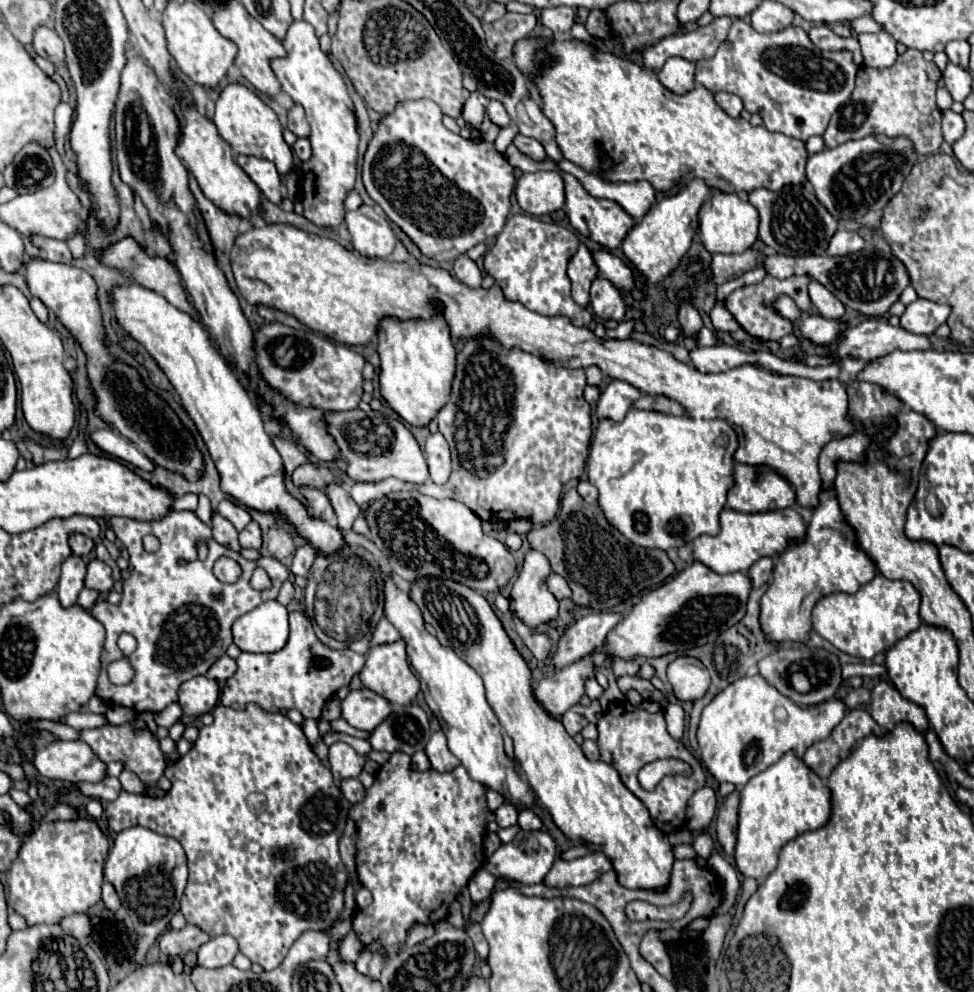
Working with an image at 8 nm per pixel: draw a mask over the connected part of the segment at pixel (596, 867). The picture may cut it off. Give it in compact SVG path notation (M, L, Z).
M590 852L576 860L558 858L552 870L546 876L546 884L550 886L582 886L594 882L600 874L612 870L612 862L602 852Z

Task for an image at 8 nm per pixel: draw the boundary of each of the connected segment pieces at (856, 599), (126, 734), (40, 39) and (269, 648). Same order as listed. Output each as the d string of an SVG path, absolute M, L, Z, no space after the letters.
M876 574L872 582L864 584L854 594L832 592L820 598L812 608L812 628L838 650L872 660L886 648L886 644L894 644L898 636L906 636L910 628L922 624L918 608L920 594L908 580L888 580L886 576Z
M132 722L114 726L114 724L104 724L100 728L90 728L90 730L80 730L80 738L90 744L90 748L96 752L96 756L104 762L122 762L124 768L132 770L146 786L158 782L158 778L166 770L166 760L160 750L158 738L150 730L138 730L134 728Z
M38 26L34 30L34 38L32 38L32 46L36 50L38 56L48 58L52 64L64 64L64 48L62 48L62 40L58 38L58 34L48 28L48 26Z
M268 600L240 616L232 634L242 652L278 652L288 640L288 610L276 600Z

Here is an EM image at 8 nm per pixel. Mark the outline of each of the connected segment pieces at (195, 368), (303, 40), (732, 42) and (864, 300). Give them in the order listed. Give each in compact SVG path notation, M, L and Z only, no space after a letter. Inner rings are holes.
M138 284L114 288L112 304L120 326L152 354L180 394L184 408L202 434L222 476L222 490L248 508L256 508L260 512L284 512L288 522L296 526L298 534L304 536L318 554L336 552L344 544L342 532L324 520L312 518L308 510L286 492L282 458L270 436L264 432L258 404L248 396L238 376L220 356L212 344L212 336L200 320L178 310L164 296Z
M292 22L282 44L286 48L286 56L274 58L270 66L280 80L282 90L290 94L294 102L300 102L312 128L312 158L302 164L300 172L304 216L316 226L340 226L346 212L344 198L354 188L356 178L358 132L354 104L342 74L332 66L328 54L320 50L314 28L308 22Z
M734 20L734 22L732 22L732 28L730 28L730 32L728 32L728 38L720 44L718 52L716 52L712 58L708 58L708 60L698 60L698 62L696 62L696 82L700 82L702 86L706 86L712 94L716 94L716 92L736 94L738 98L742 98L744 108L746 108L750 114L758 114L758 116L764 120L764 126L766 126L768 130L772 130L772 132L782 132L782 134L792 136L792 138L798 138L798 140L808 140L810 136L822 136L822 134L824 134L830 116L836 112L836 108L838 108L842 102L846 102L846 100L850 98L850 92L854 90L856 72L858 72L858 66L854 64L854 60L850 60L850 52L822 52L822 50L818 50L818 48L810 42L808 32L806 32L804 28L800 28L800 26L788 26L788 28L784 28L784 30L774 32L774 34L760 34L760 32L756 32L746 20Z
M870 244L856 254L848 256L782 256L782 254L770 254L766 256L764 268L768 274L778 278L788 276L802 276L808 274L810 278L824 284L844 306L862 312L866 316L882 316L888 314L890 306L898 302L904 288L910 284L910 276L906 266L890 252L890 248L870 248Z

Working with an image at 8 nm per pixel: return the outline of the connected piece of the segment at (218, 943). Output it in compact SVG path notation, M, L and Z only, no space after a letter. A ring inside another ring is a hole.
M222 934L202 944L202 948L198 950L198 966L210 970L224 968L232 964L236 954L238 954L238 942L230 934Z

